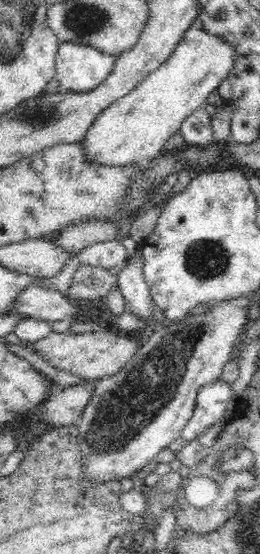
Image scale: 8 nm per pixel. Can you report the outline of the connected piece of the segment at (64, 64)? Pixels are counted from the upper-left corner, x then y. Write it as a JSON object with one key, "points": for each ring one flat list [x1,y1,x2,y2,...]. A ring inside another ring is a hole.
{"points":[[73,42,60,43,54,78,59,81,63,93,94,90,112,74,115,59,112,54,90,46]]}

